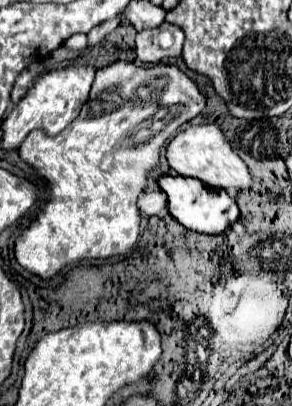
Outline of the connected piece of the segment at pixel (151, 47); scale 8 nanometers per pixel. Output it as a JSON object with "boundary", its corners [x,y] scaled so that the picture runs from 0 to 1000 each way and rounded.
{"boundary":[[[562,57],[534,71],[500,71],[466,86],[466,135],[486,155],[555,155],[582,140],[616,140],[630,81],[603,62]]]}

